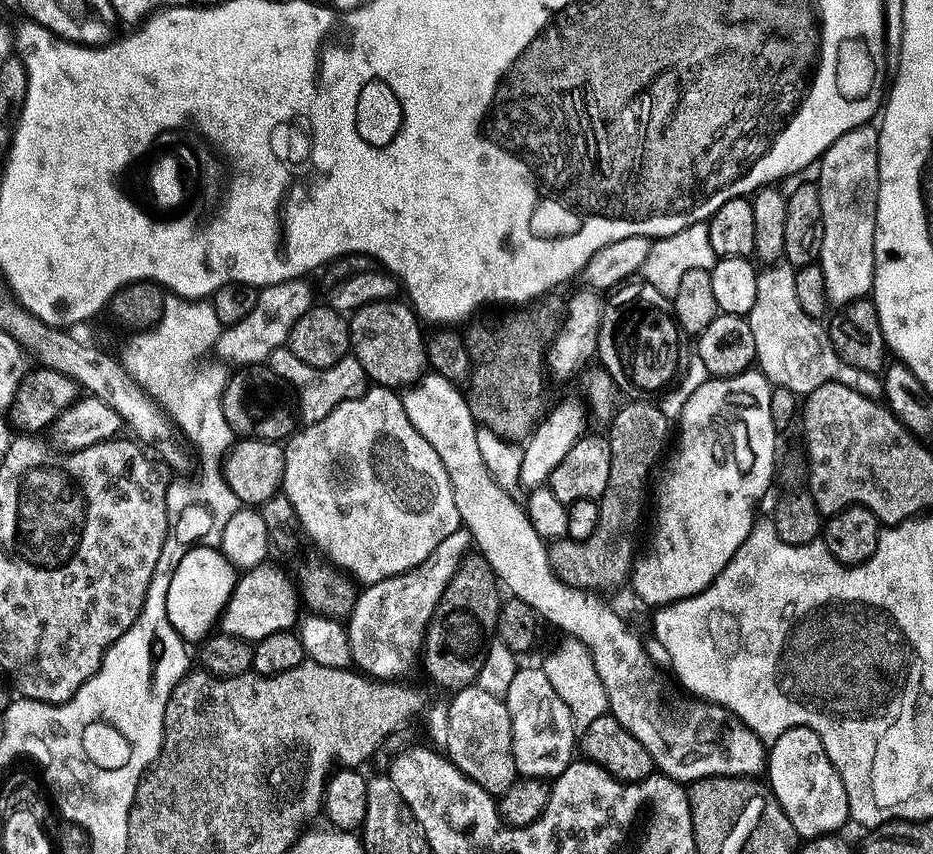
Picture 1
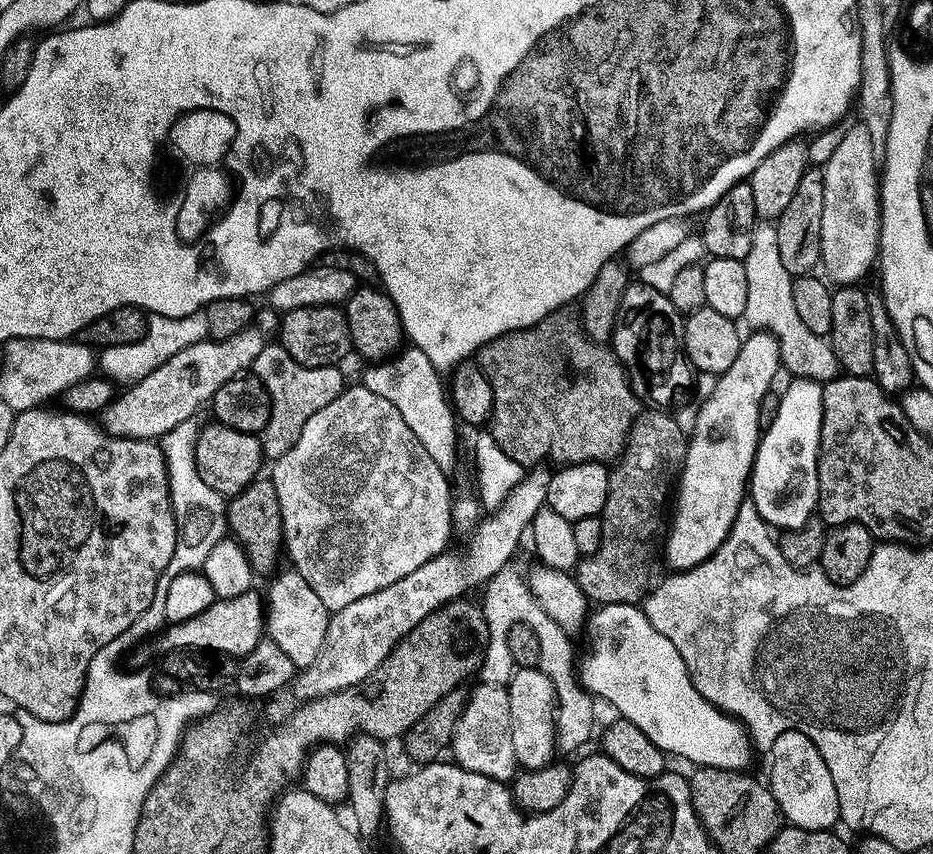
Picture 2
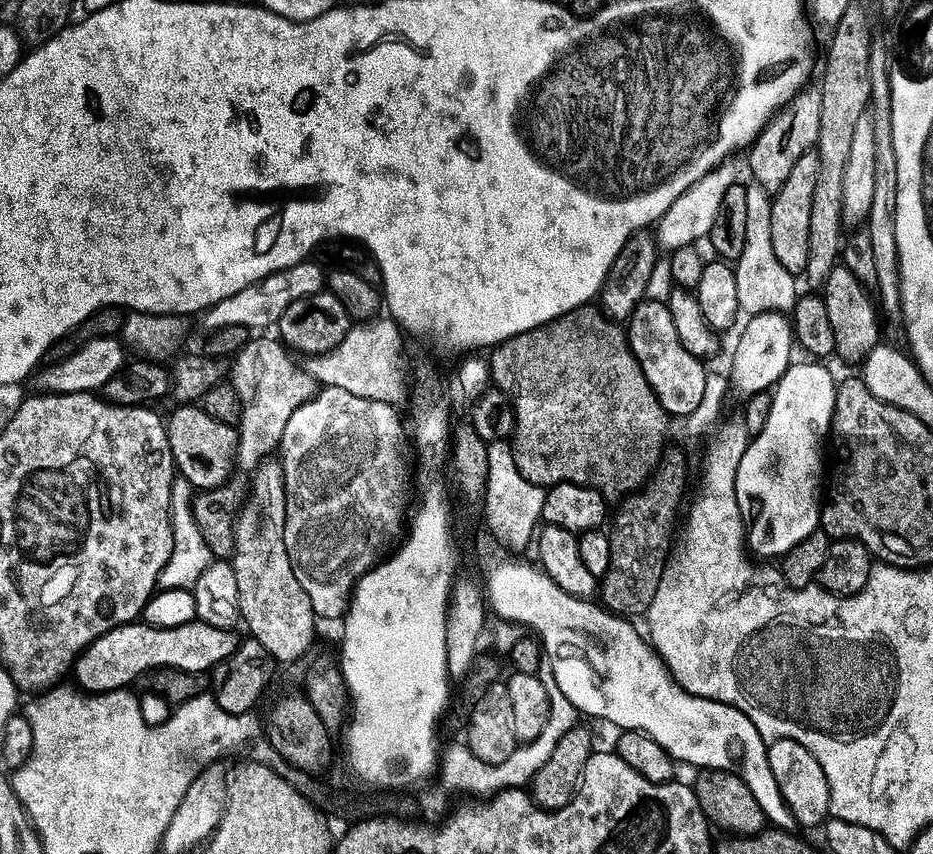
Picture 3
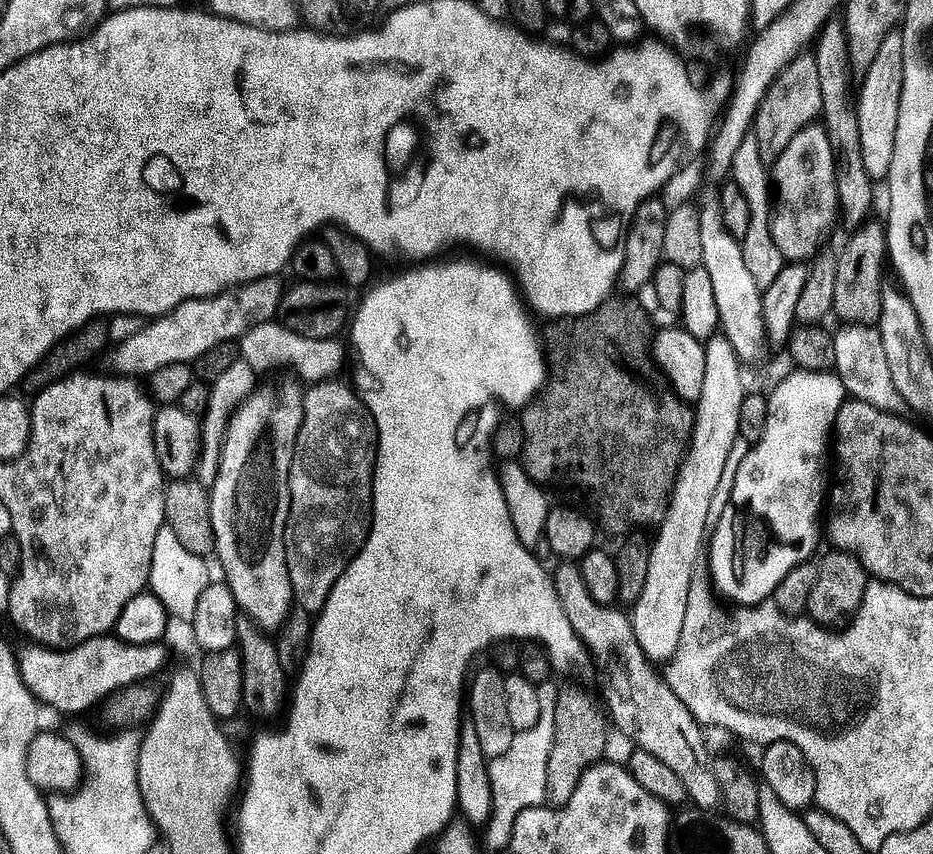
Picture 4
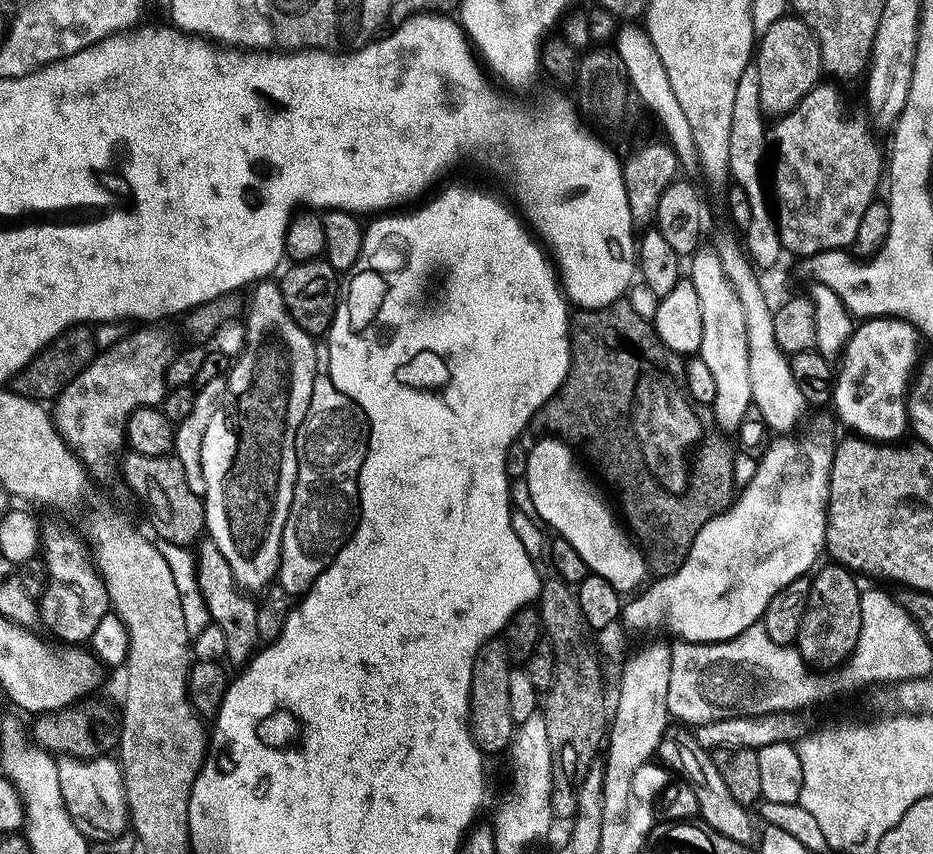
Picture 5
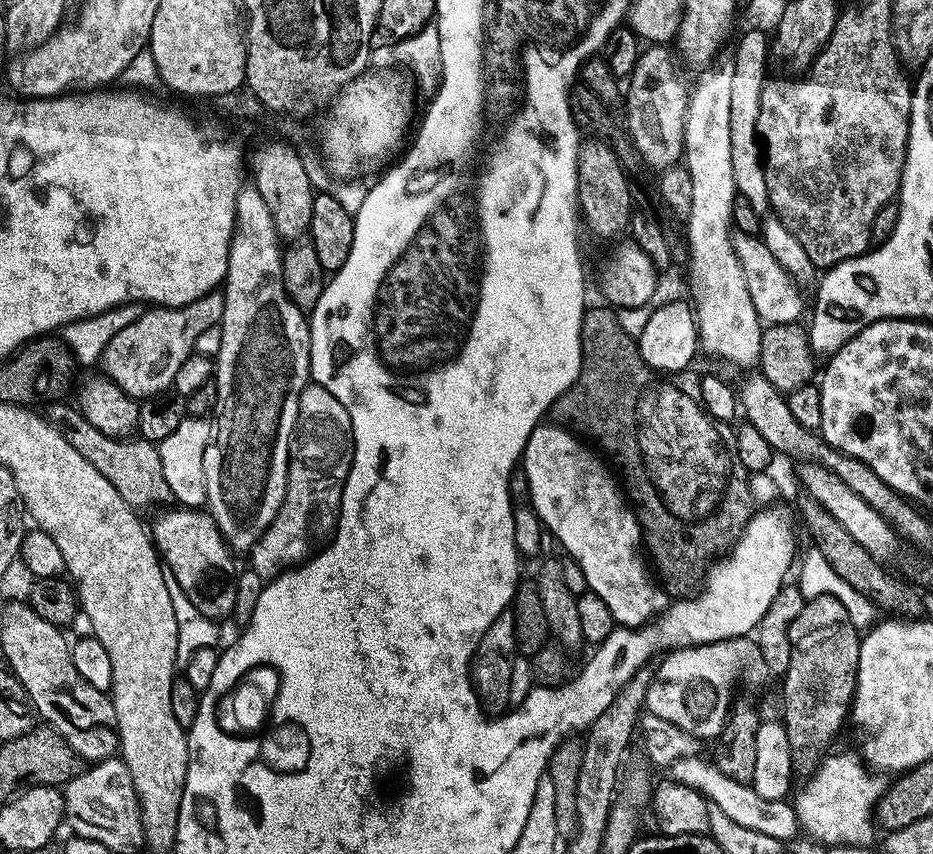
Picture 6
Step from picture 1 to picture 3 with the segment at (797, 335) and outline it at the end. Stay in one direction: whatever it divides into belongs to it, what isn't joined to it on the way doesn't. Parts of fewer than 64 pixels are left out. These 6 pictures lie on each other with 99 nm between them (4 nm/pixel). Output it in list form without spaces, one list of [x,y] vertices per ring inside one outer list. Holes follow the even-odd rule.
[[[757,186],[749,187],[748,194],[746,246],[740,260],[735,261],[734,264],[736,281],[738,282],[740,311],[748,318],[767,312],[791,313],[798,299],[798,291],[796,292],[797,277],[790,270],[786,270],[786,266],[782,266],[782,262],[778,262],[778,254],[774,254],[774,234],[770,234],[773,197]]]

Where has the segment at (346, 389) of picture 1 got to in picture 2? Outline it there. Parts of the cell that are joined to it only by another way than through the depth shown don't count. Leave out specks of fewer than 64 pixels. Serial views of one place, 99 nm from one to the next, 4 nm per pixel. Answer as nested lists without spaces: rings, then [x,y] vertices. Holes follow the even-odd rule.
[[[272,342],[256,360],[252,369],[255,379],[267,390],[272,403],[272,420],[262,433],[265,457],[272,462],[285,457],[302,438],[302,430],[310,418],[326,409],[347,389],[348,382],[341,367],[304,367],[294,362],[289,352],[278,342]]]

